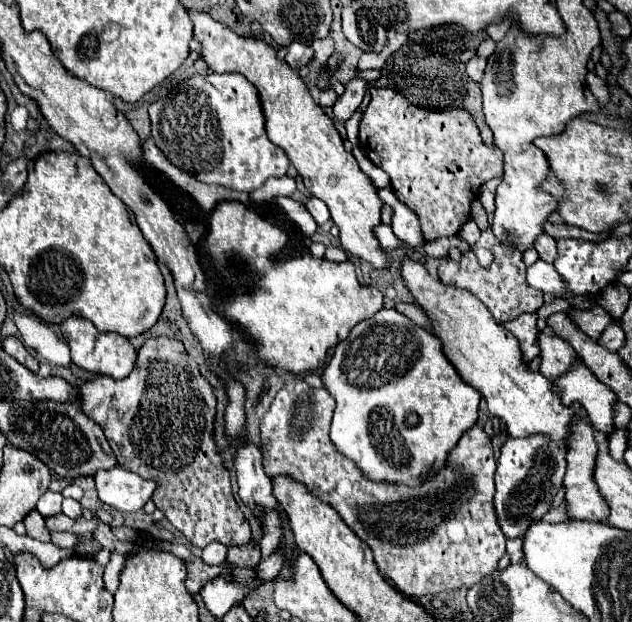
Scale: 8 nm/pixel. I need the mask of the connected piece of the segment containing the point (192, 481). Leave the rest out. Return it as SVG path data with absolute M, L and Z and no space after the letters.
M173 337L147 339L137 351L133 371L125 379L115 381L111 377L95 377L85 381L77 389L77 395L83 413L103 429L117 463L135 471L143 479L157 483L157 491L151 501L155 501L157 509L163 511L163 515L191 541L191 545L203 549L213 541L221 541L227 547L249 543L249 523L233 497L229 471L225 469L215 443L217 397L213 385L199 373L197 363L187 355L181 341Z

